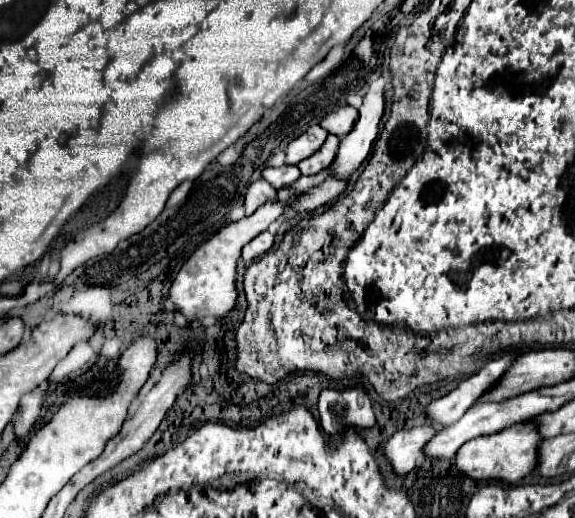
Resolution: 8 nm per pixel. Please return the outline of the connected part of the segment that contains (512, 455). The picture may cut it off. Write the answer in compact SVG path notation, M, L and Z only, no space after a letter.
M511 425L499 433L487 437L475 437L467 441L455 455L453 467L469 479L475 481L503 481L503 483L517 483L525 475L529 475L537 461L537 443L539 435L535 433L533 425Z

